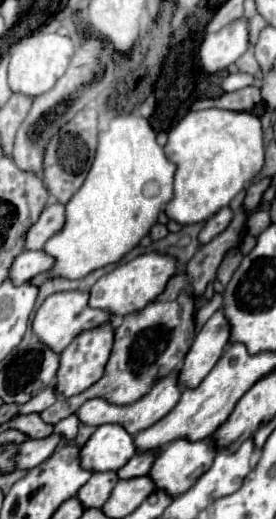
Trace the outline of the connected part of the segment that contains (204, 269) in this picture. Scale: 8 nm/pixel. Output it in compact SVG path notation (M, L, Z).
M240 209L240 213L234 215L232 223L228 225L228 229L224 233L220 233L218 237L214 237L214 241L210 241L208 245L202 245L196 251L196 255L190 259L186 269L170 279L166 291L160 295L166 299L156 299L150 305L146 305L146 309L142 309L138 315L124 317L122 325L114 329L114 345L112 345L112 353L106 363L106 371L104 371L102 379L80 395L58 397L58 401L54 405L50 405L50 409L40 413L44 423L56 425L58 421L76 413L84 401L94 399L94 397L102 397L114 405L132 405L134 401L142 399L160 377L170 375L182 367L182 361L194 341L194 335L196 335L194 317L192 317L194 315L192 295L204 293L206 285L216 279L216 269L218 269L224 253L228 249L240 245L238 237L244 233L246 217L248 215Z

